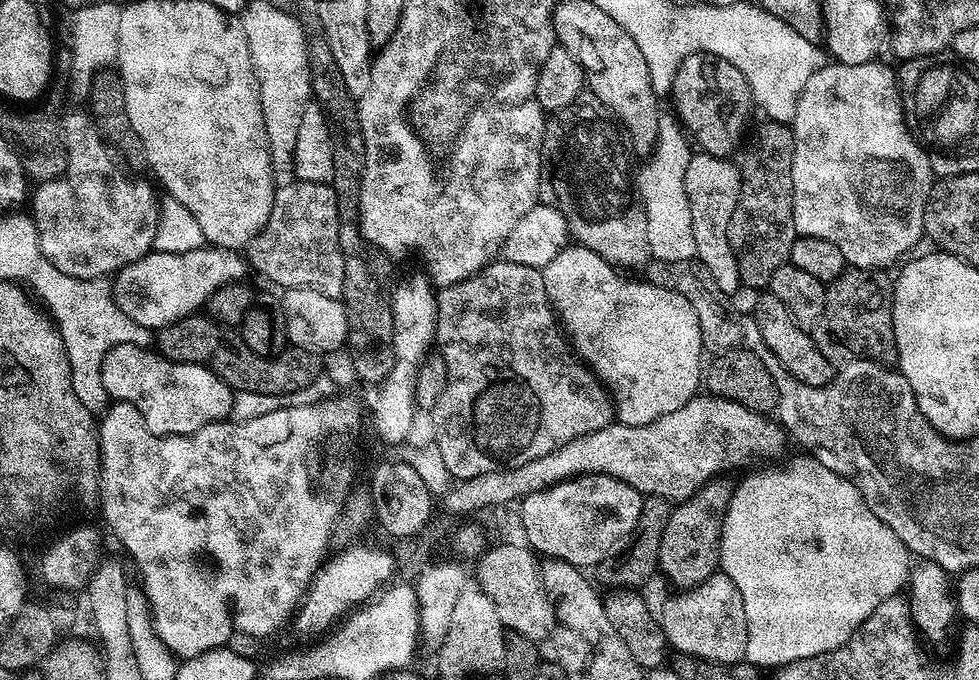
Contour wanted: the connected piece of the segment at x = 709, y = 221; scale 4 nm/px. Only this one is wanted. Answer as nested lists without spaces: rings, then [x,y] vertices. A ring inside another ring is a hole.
[[[699,150],[693,151],[687,163],[685,188],[690,204],[690,222],[693,224],[694,243],[697,247],[695,259],[703,264],[710,278],[714,278],[714,286],[718,286],[718,290],[722,290],[724,296],[735,297],[735,292],[741,291],[742,285],[738,274],[738,258],[728,241],[728,231],[730,218],[734,214],[734,206],[738,206],[739,167],[727,156],[715,156]]]

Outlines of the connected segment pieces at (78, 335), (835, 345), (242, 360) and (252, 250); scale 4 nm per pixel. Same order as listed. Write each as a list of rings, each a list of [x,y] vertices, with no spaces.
[[[68,276],[68,316],[51,316],[50,320],[64,343],[74,394],[78,394],[78,398],[85,402],[104,402],[109,399],[102,386],[102,362],[116,346],[144,346],[150,340],[149,329],[132,323],[126,314],[122,314],[122,310],[118,310],[112,300],[109,285],[103,279],[79,280]]]
[[[845,267],[843,274],[833,280],[826,288],[826,302],[822,306],[822,314],[816,323],[811,325],[812,341],[822,350],[822,354],[830,363],[843,366],[859,360],[873,360],[875,364],[892,366],[900,359],[898,346],[894,338],[892,325],[892,290],[893,277],[887,271],[878,268]]]
[[[207,314],[183,316],[178,322],[168,324],[165,328],[159,329],[154,336],[154,348],[167,360],[173,360],[179,364],[203,364],[211,368],[214,374],[218,374],[218,378],[222,378],[222,382],[228,384],[233,393],[251,392],[252,394],[289,396],[294,394],[294,390],[302,390],[306,386],[310,386],[310,382],[317,380],[322,371],[322,365],[320,365],[321,357],[317,353],[307,352],[305,348],[289,346],[283,352],[279,352],[277,356],[259,356],[254,354],[254,350],[250,350],[250,346],[246,346],[246,342],[235,327],[220,324]]]
[[[293,179],[290,184],[279,185],[270,210],[266,226],[256,233],[246,245],[246,260],[265,276],[272,280],[277,276],[289,288],[313,288],[327,296],[337,298],[344,295],[344,259],[338,242],[338,210],[331,184],[306,182]]]

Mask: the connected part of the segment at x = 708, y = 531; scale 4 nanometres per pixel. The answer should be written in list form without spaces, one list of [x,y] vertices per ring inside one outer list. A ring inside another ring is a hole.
[[[713,482],[700,488],[689,500],[681,500],[672,508],[670,518],[666,522],[666,530],[662,530],[662,546],[658,550],[660,559],[658,568],[673,584],[673,589],[683,590],[701,584],[718,568],[718,547],[720,544],[720,522],[724,519],[724,509],[728,506],[730,492],[720,482]]]

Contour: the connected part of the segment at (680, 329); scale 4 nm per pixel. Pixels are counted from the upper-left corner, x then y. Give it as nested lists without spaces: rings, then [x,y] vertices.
[[[567,246],[542,271],[544,273],[546,294],[548,295],[548,301],[552,304],[553,312],[556,313],[559,323],[562,325],[563,331],[574,349],[575,355],[591,369],[596,379],[607,388],[609,396],[612,397],[615,419],[619,423],[626,426],[646,426],[650,422],[662,418],[662,414],[674,414],[674,410],[686,406],[686,402],[690,402],[693,396],[701,391],[702,376],[701,373],[700,376],[696,373],[696,364],[702,363],[701,365],[703,365],[706,360],[704,343],[702,342],[702,330],[698,330],[698,314],[694,314],[694,306],[690,306],[690,302],[686,302],[686,298],[682,298],[682,294],[671,292],[662,286],[654,286],[640,278],[627,280],[624,277],[627,275],[621,274],[611,264],[607,264],[594,250],[579,246]]]

